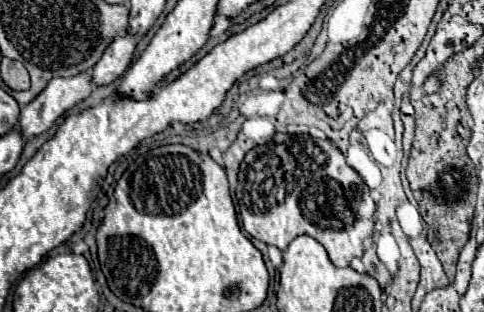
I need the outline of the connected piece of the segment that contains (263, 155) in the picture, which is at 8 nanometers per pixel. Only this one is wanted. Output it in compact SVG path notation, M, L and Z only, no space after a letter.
M276 133L270 143L250 149L240 163L236 199L242 215L244 229L268 245L286 249L288 243L298 235L310 235L324 245L336 267L348 267L354 257L362 257L364 239L372 237L376 203L370 197L368 185L360 175L346 163L342 151L328 139L316 139L310 135L288 135Z

